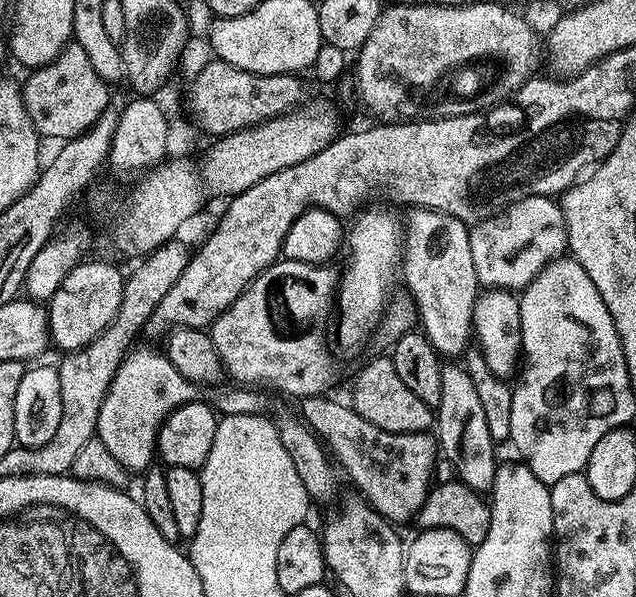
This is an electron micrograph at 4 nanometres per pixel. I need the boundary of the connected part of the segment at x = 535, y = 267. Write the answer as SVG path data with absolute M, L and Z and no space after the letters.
M528 196L512 204L508 210L472 225L469 228L469 241L471 259L475 261L477 283L489 290L524 290L546 265L553 260L562 259L569 247L567 226L560 203L548 196Z

